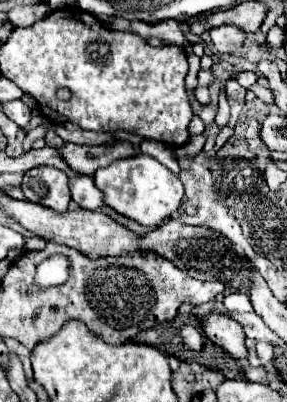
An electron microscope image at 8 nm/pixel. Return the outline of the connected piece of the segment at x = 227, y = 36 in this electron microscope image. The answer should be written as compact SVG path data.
M225 24L225 26L217 26L211 30L211 42L219 52L227 52L233 54L239 46L243 46L245 42L245 32L237 26Z

